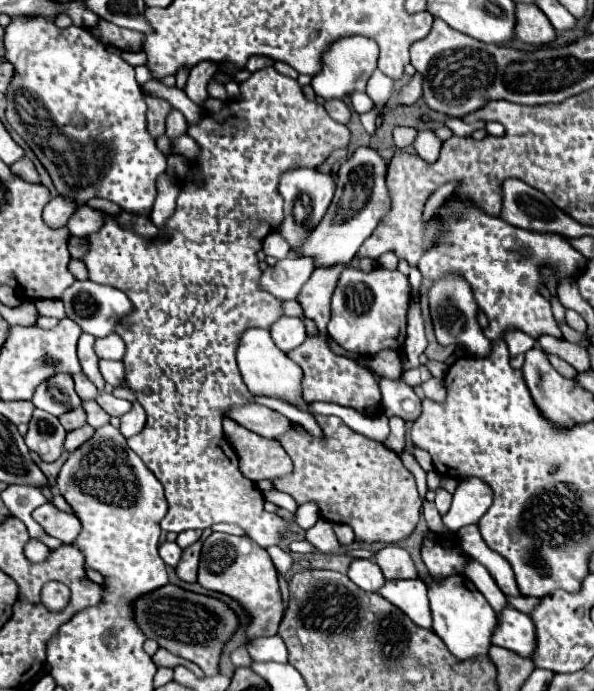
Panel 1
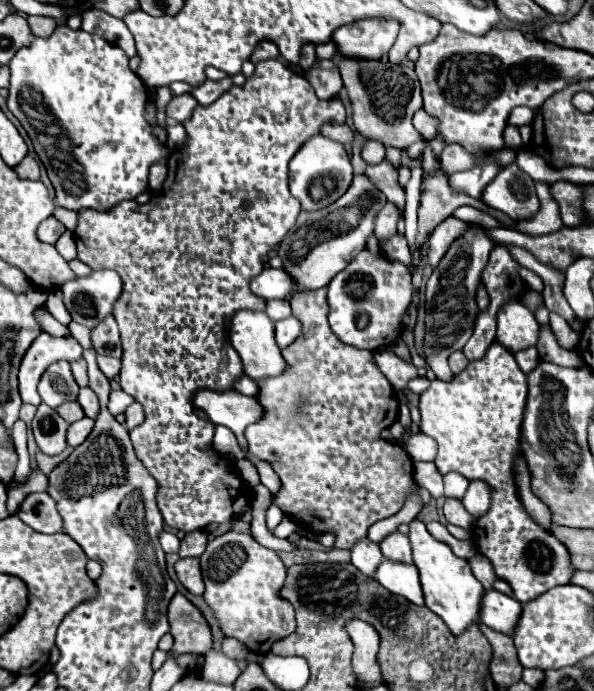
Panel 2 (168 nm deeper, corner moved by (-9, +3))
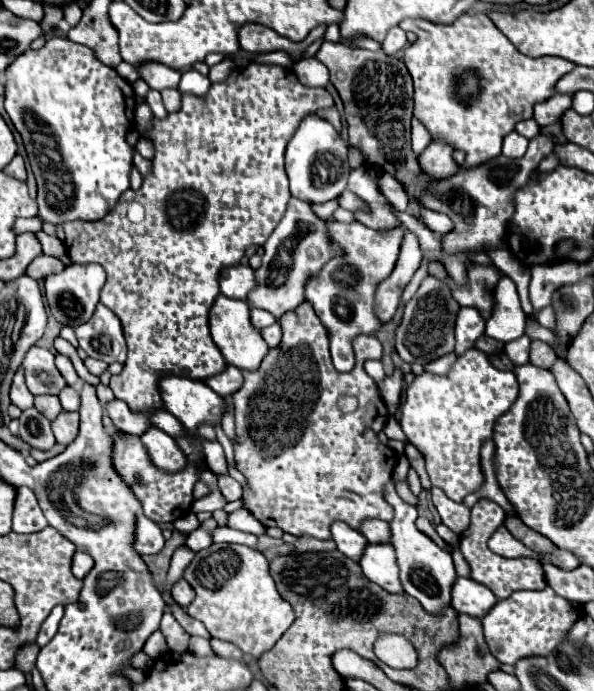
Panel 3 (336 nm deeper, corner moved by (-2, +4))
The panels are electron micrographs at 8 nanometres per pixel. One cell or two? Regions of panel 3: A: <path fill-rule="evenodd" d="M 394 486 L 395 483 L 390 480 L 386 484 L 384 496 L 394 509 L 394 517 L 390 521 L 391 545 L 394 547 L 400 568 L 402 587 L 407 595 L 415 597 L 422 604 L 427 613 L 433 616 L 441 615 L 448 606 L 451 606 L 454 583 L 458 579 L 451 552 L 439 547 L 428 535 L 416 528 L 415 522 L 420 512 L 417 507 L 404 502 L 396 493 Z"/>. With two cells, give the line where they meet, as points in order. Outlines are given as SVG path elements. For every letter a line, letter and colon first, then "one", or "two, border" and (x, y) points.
A: one

